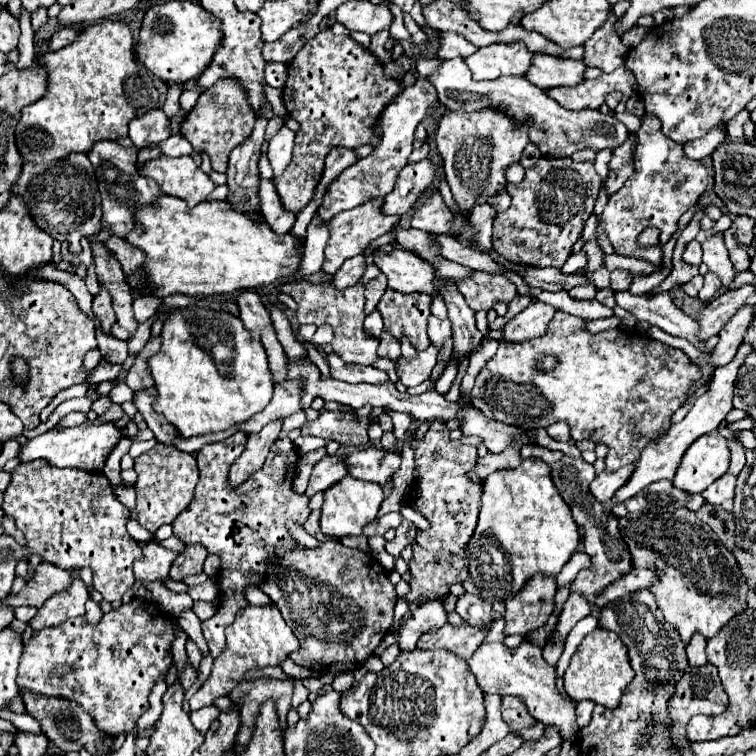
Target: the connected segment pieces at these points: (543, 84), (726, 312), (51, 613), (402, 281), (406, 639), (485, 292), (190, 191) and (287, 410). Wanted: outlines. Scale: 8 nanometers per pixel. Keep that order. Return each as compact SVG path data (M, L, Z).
M535 54L531 70L527 72L527 80L535 86L549 90L557 86L575 86L583 82L587 66L583 60L565 60L545 54Z
M745 284L741 288L735 290L727 290L725 294L717 296L701 314L699 324L701 324L701 332L699 338L707 340L709 336L717 334L723 324L727 324L727 320L747 302L749 296L755 294L755 284Z
M75 578L73 584L51 596L37 612L37 616L29 622L31 628L35 632L43 630L43 628L51 628L51 626L59 626L63 624L67 618L77 618L77 616L85 616L85 602L89 600L89 592L87 586Z
M393 250L389 254L381 252L375 258L375 264L389 280L389 288L397 292L427 292L429 296L437 296L433 280L435 268L409 250Z
M433 600L433 602L421 604L417 610L413 610L411 618L399 630L401 650L413 650L417 646L417 640L425 632L429 632L433 628L441 628L445 624L447 624L447 612L443 608L443 602Z
M475 272L473 276L459 280L457 286L459 286L459 292L465 296L467 304L475 312L491 310L499 302L509 304L517 296L515 284L511 284L509 280L497 274Z
M159 156L157 160L147 162L141 168L143 176L151 176L165 194L183 198L191 208L203 200L215 190L213 180L193 162L191 156Z
M285 380L285 382L277 384L267 408L263 412L255 414L245 424L239 424L237 430L243 430L245 434L259 432L267 422L283 420L283 418L303 410L301 396L303 396L303 380Z

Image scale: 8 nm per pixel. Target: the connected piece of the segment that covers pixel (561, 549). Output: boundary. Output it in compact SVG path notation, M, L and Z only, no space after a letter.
M523 460L515 470L493 472L483 484L477 528L467 544L469 578L479 588L481 600L489 604L505 602L507 598L517 596L523 590L523 584L527 584L535 574L555 578L579 548L579 542L581 530L571 516L571 508L567 508L567 502L561 500L555 484L551 482L551 468L541 460Z

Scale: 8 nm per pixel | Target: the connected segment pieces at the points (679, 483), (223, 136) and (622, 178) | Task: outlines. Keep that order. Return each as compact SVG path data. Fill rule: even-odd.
M717 430L709 432L687 448L673 484L689 494L701 494L713 484L713 480L727 472L729 460L731 452L727 438L723 438Z
M219 80L199 96L195 108L183 120L181 132L193 144L195 154L205 152L211 158L213 170L227 172L231 150L251 136L253 126L255 110L247 100L247 90L243 88L243 84L239 84L239 80Z
M631 132L629 140L613 150L613 158L609 162L609 180L607 180L607 192L615 194L631 176L631 172L635 172L635 144L637 144L637 136Z

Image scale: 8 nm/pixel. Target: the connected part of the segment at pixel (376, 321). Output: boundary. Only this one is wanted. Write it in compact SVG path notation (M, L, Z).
M375 308L367 318L365 318L365 324L363 324L365 332L379 338L381 336L381 330L383 330L383 316L379 316L379 310Z

